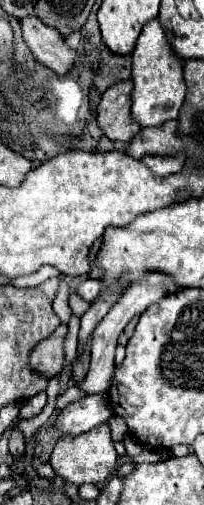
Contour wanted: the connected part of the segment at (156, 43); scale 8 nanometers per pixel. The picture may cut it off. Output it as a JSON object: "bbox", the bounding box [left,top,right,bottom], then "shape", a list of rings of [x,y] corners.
{"bbox":[133,20,185,126],"shape":[[[151,20],[143,26],[135,50],[133,50],[133,118],[141,126],[159,126],[167,120],[175,120],[179,108],[185,100],[185,82],[183,82],[183,60],[171,48],[159,20]]]}

